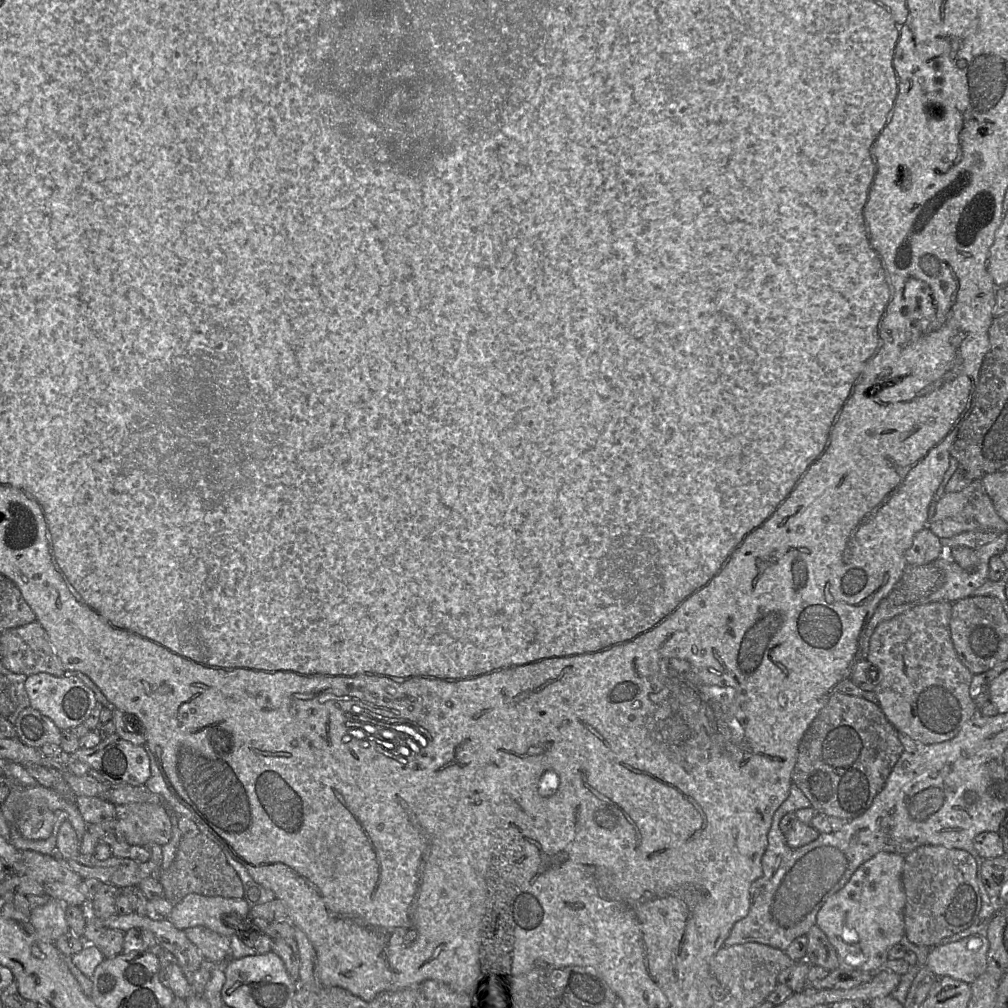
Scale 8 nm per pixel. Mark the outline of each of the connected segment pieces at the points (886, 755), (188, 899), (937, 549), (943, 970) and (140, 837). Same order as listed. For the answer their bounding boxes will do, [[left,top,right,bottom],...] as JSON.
[[792,692,903,820],[166,893,249,937],[905,528,946,565],[926,934,989,984],[116,803,172,845]]

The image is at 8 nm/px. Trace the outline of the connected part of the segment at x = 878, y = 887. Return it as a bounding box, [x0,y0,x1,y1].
[816,851,905,973]

